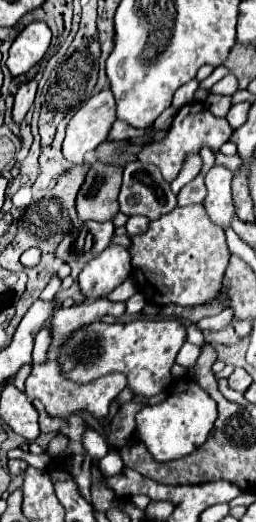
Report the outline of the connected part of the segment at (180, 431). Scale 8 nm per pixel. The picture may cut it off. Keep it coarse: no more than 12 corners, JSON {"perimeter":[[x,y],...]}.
{"perimeter":[[195,381],[136,414],[157,461],[193,453],[217,419]]}

